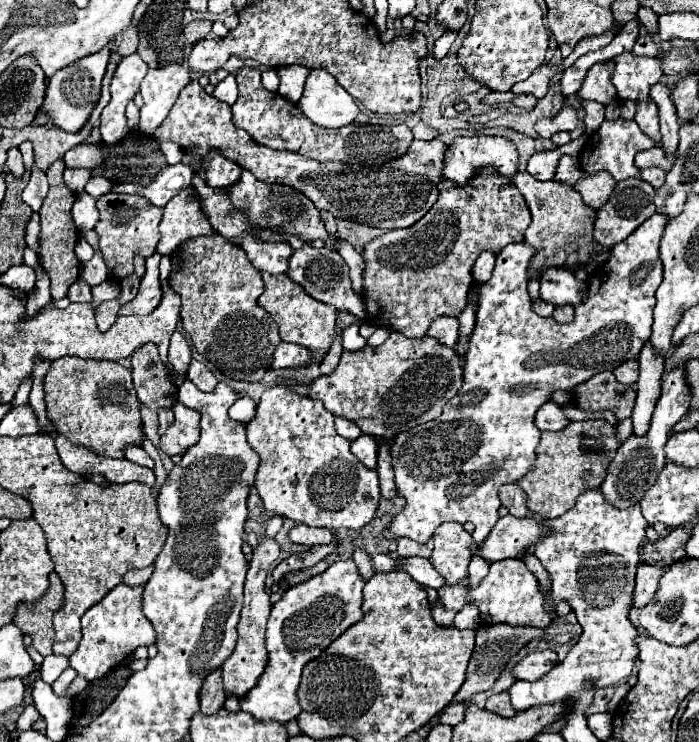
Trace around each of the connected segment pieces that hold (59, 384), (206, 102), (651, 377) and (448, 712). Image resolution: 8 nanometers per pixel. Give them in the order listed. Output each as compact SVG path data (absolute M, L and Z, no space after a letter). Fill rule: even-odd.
M74 356L58 358L44 376L44 394L46 414L54 422L56 432L74 444L88 446L94 452L100 452L100 456L108 458L124 458L124 448L128 444L142 444L142 420L138 408L140 400L132 386L132 372L122 364L108 360L82 360Z
M192 80L172 106L168 120L154 132L154 140L172 140L192 156L192 170L202 170L202 160L210 150L218 150L224 158L236 162L240 168L252 172L260 182L284 184L300 190L314 202L318 210L332 212L342 218L380 228L408 228L416 224L436 202L438 182L444 168L446 144L438 138L424 142L412 140L408 152L382 166L358 166L344 162L316 162L290 150L272 150L254 142L244 130L236 128L230 120L230 106L208 96L198 80Z
M652 342L640 350L640 378L636 382L637 397L634 412L632 412L633 433L644 436L648 432L648 424L654 412L654 406L661 394L660 380L664 374L664 356L656 354Z
M452 704L450 708L444 708L440 712L440 724L456 726L460 724L460 720L464 720L464 704Z

